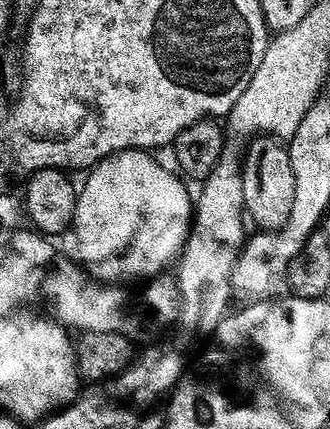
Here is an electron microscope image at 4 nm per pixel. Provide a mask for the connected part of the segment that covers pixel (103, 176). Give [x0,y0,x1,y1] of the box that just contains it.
[63,148,195,282]

